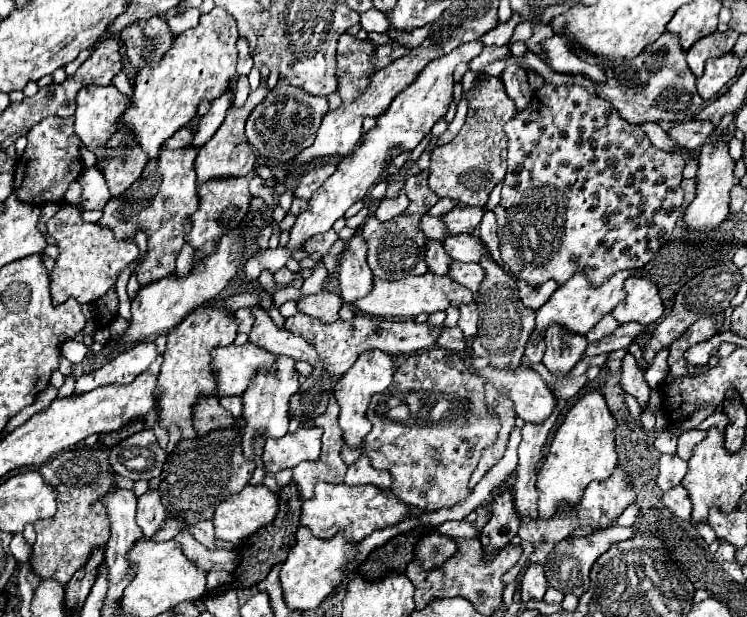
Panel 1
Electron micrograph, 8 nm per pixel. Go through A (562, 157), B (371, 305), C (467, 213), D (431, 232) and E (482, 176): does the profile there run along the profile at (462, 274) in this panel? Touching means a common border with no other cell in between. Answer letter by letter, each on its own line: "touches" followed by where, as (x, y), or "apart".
A: apart
B: touches (462, 285)
C: apart
D: apart
E: apart

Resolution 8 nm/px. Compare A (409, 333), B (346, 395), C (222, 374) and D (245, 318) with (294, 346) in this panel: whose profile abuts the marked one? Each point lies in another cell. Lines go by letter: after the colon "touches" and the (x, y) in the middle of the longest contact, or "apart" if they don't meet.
A: touches (307, 341)
B: apart
C: touches (262, 348)
D: touches (253, 319)

